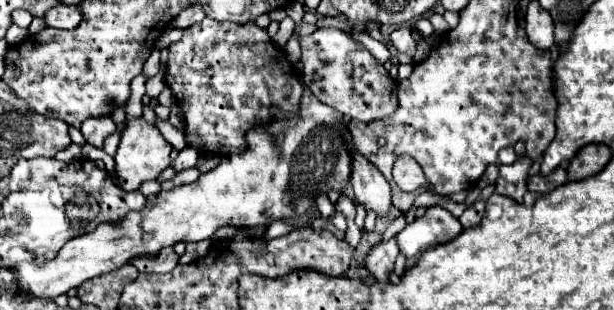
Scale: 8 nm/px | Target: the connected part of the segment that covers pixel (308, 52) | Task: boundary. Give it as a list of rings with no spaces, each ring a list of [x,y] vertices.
[[[321,27],[315,33],[301,37],[303,51],[303,81],[321,103],[343,113],[345,119],[375,121],[397,111],[397,81],[375,63],[375,57],[359,47],[349,33]]]

